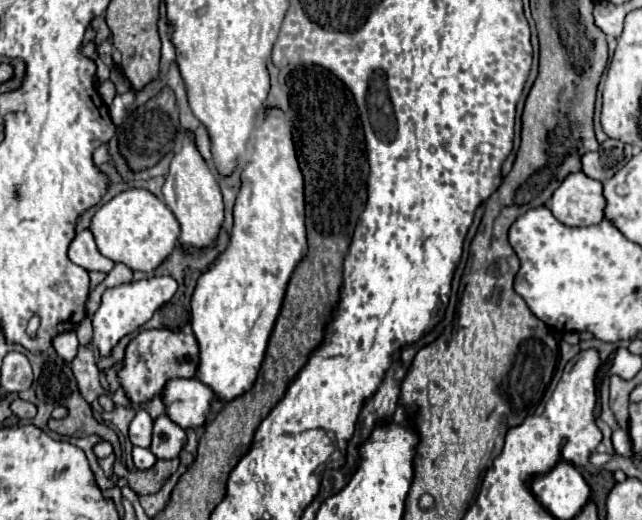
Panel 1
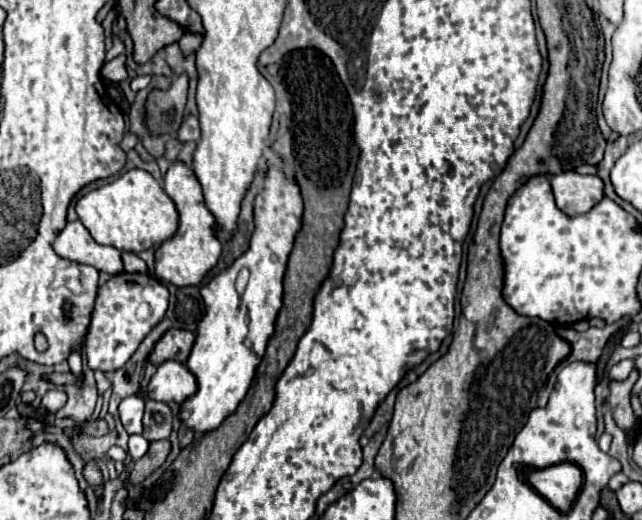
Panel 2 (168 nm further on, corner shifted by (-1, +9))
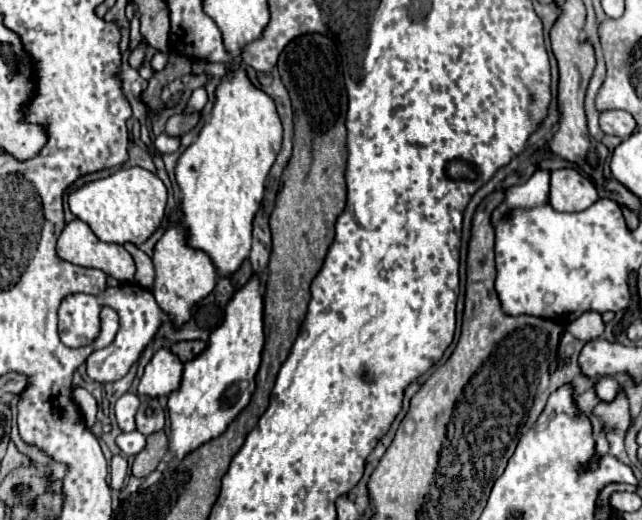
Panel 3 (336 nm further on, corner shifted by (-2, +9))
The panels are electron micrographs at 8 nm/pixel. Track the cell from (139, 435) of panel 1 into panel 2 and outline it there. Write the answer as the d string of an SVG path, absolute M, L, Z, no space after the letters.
M129 396L119 404L119 416L129 434L143 432L143 406L145 402L139 396Z

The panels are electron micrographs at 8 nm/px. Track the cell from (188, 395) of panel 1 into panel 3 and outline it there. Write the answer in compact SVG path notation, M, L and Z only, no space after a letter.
M160 348L144 368L138 392L152 398L166 396L180 386L180 380L182 380L182 362L168 348Z

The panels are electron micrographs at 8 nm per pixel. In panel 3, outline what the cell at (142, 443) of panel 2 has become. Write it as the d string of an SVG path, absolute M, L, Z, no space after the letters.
M138 430L134 432L122 432L118 438L116 438L116 446L122 450L122 454L126 456L136 456L138 452L142 452L142 446L146 446L146 436L140 434Z

